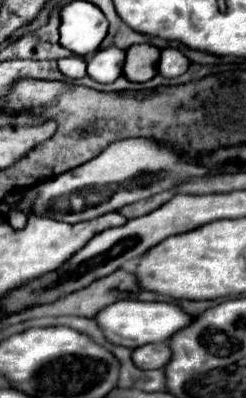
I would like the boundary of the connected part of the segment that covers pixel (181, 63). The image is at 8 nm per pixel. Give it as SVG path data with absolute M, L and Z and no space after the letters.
M176 47L162 49L160 63L158 63L158 73L160 75L164 75L164 77L178 77L188 67L190 67L190 61L188 61L188 57L180 49L176 49Z

